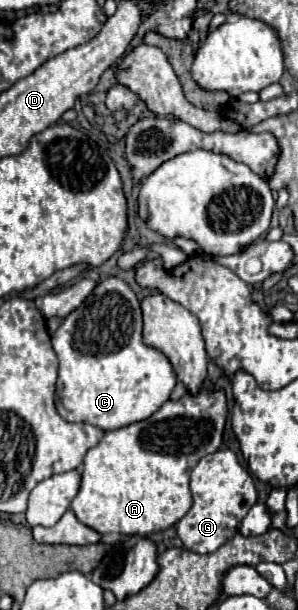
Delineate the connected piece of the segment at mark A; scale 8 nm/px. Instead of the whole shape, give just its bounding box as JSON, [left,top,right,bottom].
[72,382,226,536]

